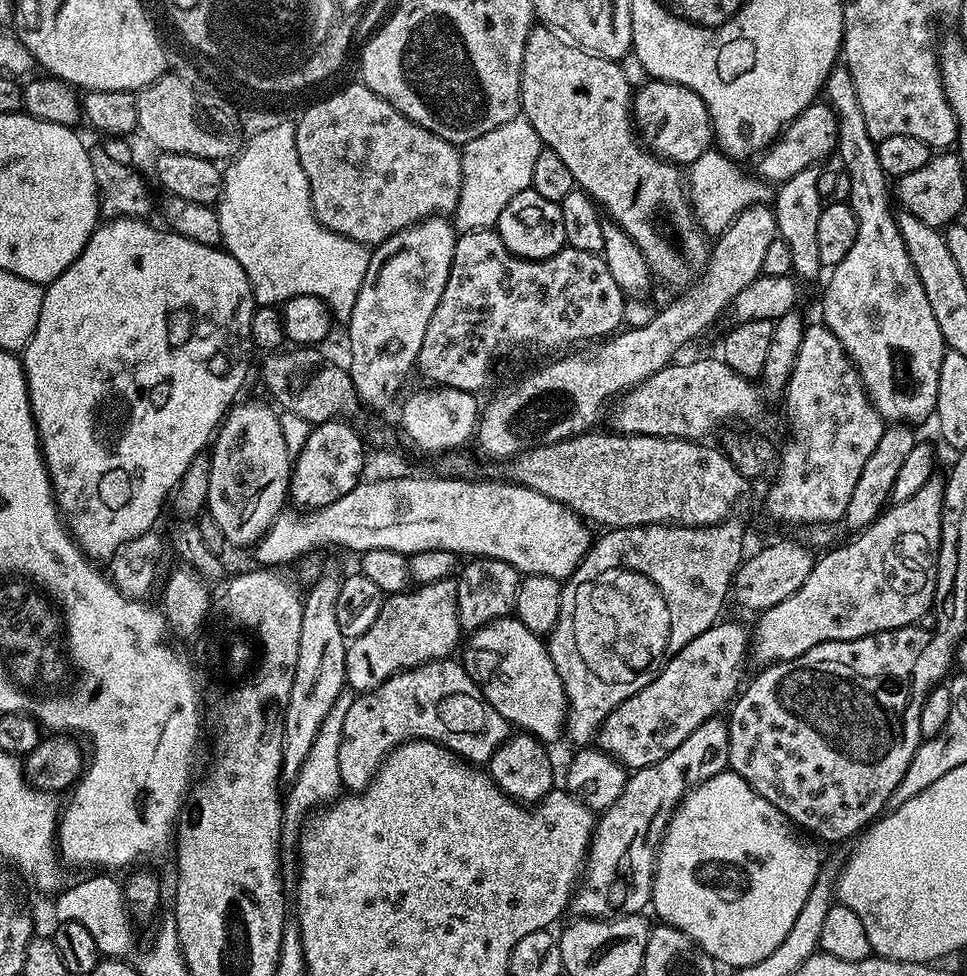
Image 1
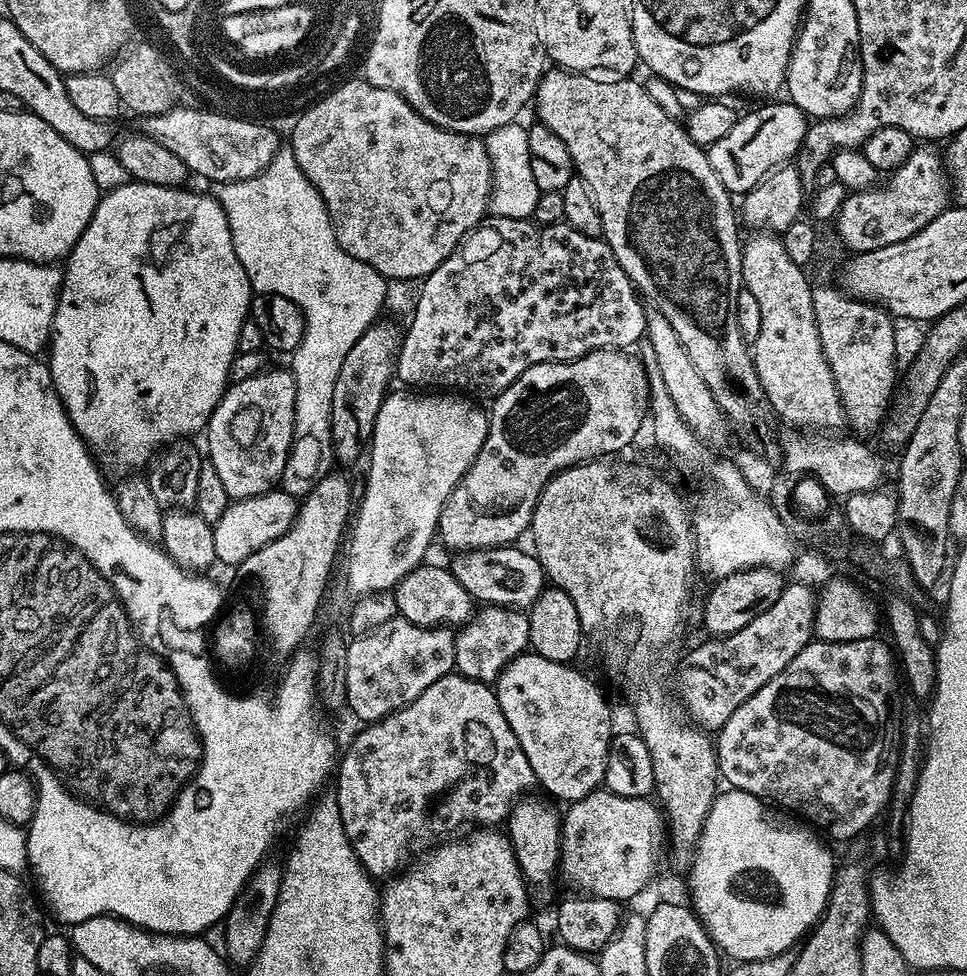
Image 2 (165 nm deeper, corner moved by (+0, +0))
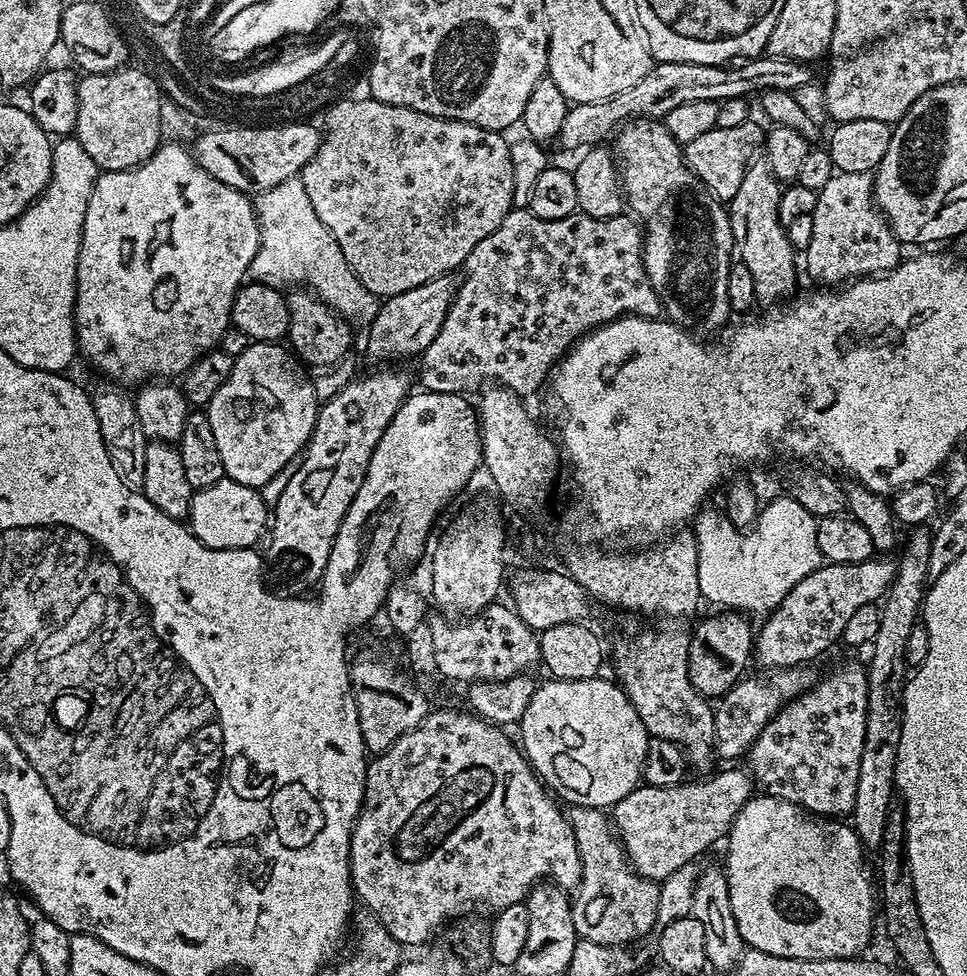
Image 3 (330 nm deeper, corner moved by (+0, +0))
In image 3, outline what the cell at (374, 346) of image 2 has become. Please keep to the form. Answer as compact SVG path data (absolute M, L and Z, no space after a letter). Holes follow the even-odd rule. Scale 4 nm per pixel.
M445 274L438 276L436 279L426 282L422 286L414 286L414 290L406 290L402 294L394 294L387 297L377 307L376 315L372 317L368 328L368 356L372 360L384 360L380 362L396 362L392 360L404 360L407 356L412 358L419 357L421 352L426 350L426 346L430 346L430 342L434 342L434 338L438 336L438 330L442 330L442 322L448 313L448 307L452 305L452 297L454 295L453 277Z

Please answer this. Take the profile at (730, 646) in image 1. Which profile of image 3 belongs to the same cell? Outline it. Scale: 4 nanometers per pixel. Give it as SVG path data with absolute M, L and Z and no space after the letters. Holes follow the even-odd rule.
M873 558L861 564L825 563L790 589L764 621L769 620L758 628L754 636L755 663L758 662L762 667L770 668L769 670L807 665L807 660L822 655L835 640L839 641L843 637L846 622L850 622L851 615L862 610L862 606L883 601L895 577L896 560L892 558Z

